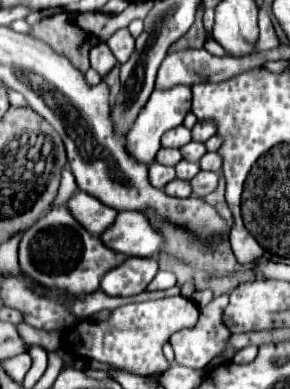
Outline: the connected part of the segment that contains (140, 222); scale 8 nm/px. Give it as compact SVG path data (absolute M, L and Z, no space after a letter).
M120 212L118 222L102 236L102 242L126 256L154 256L164 246L164 236L152 228L144 212Z

